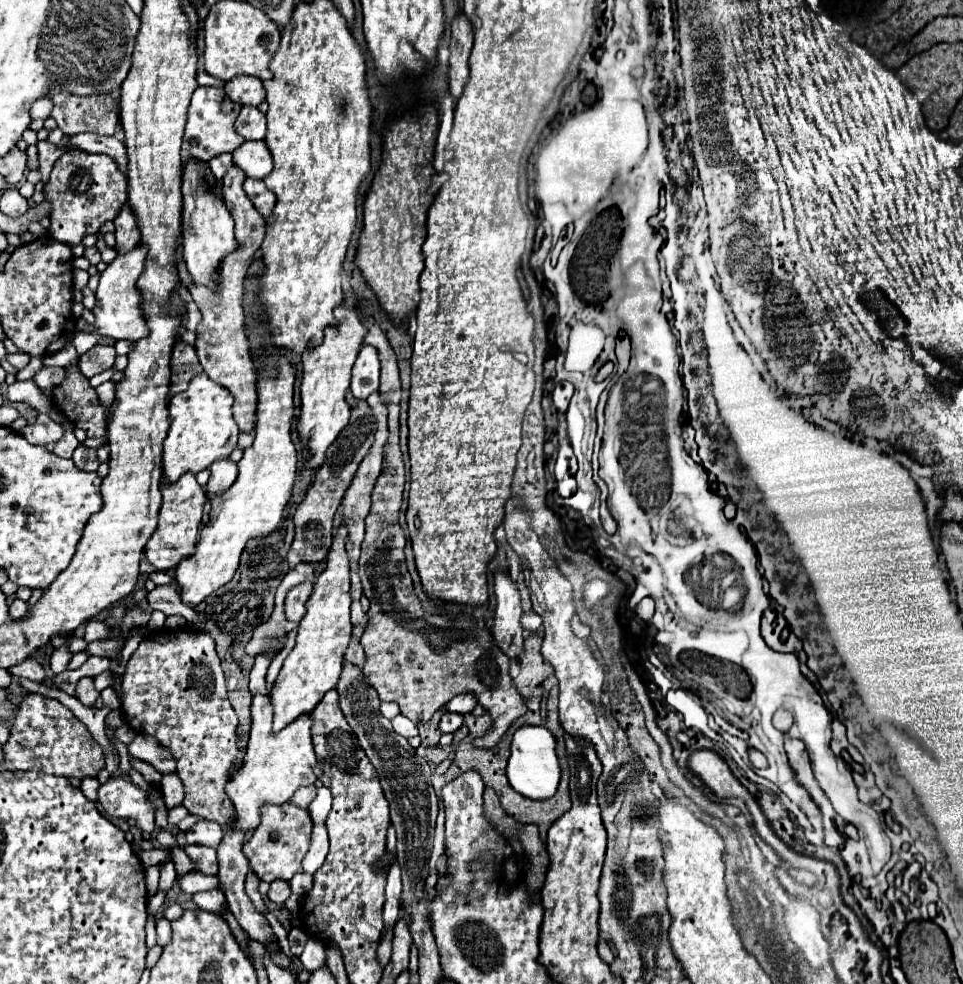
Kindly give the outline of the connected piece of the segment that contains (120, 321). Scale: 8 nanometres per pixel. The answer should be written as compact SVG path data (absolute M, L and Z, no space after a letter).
M139 243L135 249L127 253L117 253L117 257L107 265L107 269L101 273L99 287L97 287L97 305L93 309L95 313L95 331L99 331L105 337L113 337L115 341L119 339L129 339L137 343L139 339L147 337L147 319L145 319L145 305L141 291L137 287L137 279L141 271L145 269L145 259L147 259L147 247Z

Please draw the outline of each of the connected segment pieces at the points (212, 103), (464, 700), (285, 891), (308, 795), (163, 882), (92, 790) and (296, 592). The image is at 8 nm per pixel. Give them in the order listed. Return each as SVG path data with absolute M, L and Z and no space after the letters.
M197 87L189 105L185 137L183 137L183 153L197 157L201 161L211 161L219 153L233 153L239 145L245 143L239 133L235 133L235 117L239 115L241 105L231 101L223 89L215 87Z
M463 693L463 695L453 697L445 707L447 707L447 711L453 711L453 713L469 713L469 711L473 711L475 705L477 705L475 693Z
M271 881L271 887L269 887L267 897L269 897L273 903L281 905L281 903L285 903L285 899L287 899L289 895L291 895L291 889L289 889L289 883L287 883L287 881Z
M307 785L307 787L301 787L293 797L291 797L291 803L295 803L297 807L307 807L311 801L313 801L313 797L315 797L315 793L317 793L317 789L315 789L315 785Z
M167 861L163 867L161 867L161 879L159 879L159 891L163 891L163 893L167 893L171 887L173 887L173 883L175 883L175 879L177 879L177 871L175 871L175 865L171 863L171 861Z
M85 777L85 779L81 779L81 791L85 793L85 797L89 801L97 801L97 787L99 787L97 777Z
M305 581L287 593L285 615L289 621L301 621L301 617L305 615L305 603L311 597L311 591L313 591L313 583Z

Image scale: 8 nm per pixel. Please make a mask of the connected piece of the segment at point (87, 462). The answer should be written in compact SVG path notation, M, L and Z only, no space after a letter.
M79 445L73 453L73 461L81 471L97 471L99 459L95 455L95 449L89 449L85 445Z

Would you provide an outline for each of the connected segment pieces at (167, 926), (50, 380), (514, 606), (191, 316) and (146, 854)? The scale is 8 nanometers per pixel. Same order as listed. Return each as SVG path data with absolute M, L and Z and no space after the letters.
M163 917L157 921L157 945L167 945L171 941L171 923Z
M43 367L33 379L35 379L35 383L41 389L45 389L45 387L57 387L57 385L61 385L65 375L67 375L67 371L61 369L61 367Z
M505 571L495 573L495 599L493 637L507 657L517 659L523 651L523 627L519 621L523 611L517 583Z
M189 299L187 301L187 309L185 309L185 327L191 329L191 331L195 331L197 325L199 325L199 321L201 321L201 313L197 311L197 305Z
M151 849L151 851L141 851L139 859L145 867L149 865L157 865L157 863L165 863L167 859L171 859L171 851L169 849Z

